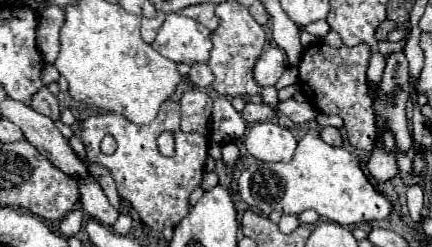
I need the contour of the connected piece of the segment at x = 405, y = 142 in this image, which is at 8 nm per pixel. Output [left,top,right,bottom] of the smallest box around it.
[374,52,412,152]

